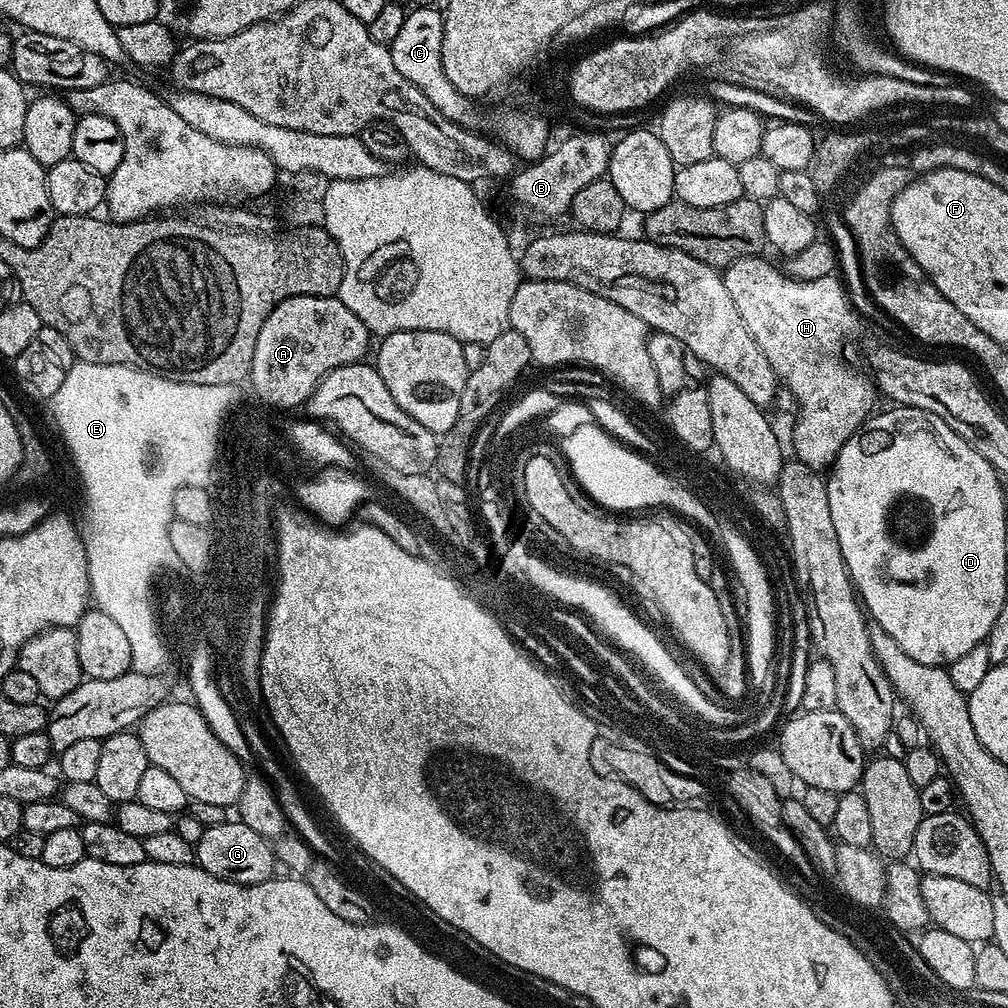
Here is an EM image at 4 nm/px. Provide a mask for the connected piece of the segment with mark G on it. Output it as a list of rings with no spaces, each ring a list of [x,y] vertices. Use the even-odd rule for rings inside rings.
[[[228,818],[220,825],[205,827],[202,838],[195,845],[195,863],[206,874],[235,884],[261,884],[273,879],[278,861],[273,845],[255,830],[243,824],[239,818]]]

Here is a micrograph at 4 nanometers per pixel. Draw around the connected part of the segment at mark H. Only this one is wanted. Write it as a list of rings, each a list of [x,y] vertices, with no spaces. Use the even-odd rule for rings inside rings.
[[[763,255],[750,258],[738,258],[723,269],[722,275],[726,291],[730,294],[738,314],[742,314],[742,322],[746,322],[746,330],[754,334],[754,342],[758,342],[762,354],[770,366],[774,366],[774,374],[781,385],[792,391],[800,413],[796,416],[796,425],[792,428],[792,448],[795,459],[806,466],[817,470],[831,469],[835,464],[842,446],[868,419],[873,411],[872,403],[878,400],[878,389],[867,375],[855,372],[844,361],[844,347],[856,328],[858,313],[848,298],[848,289],[839,275],[813,280],[795,280],[787,272],[776,268]]]

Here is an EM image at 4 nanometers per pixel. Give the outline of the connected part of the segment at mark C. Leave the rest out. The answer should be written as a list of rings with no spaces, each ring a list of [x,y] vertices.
[[[416,8],[413,12],[411,9],[402,22],[402,31],[390,46],[394,66],[398,66],[398,74],[402,74],[402,78],[410,78],[410,82],[414,82],[414,86],[418,86],[418,90],[422,90],[422,94],[426,94],[426,98],[430,98],[430,102],[450,118],[450,122],[473,130],[483,129],[484,112],[476,108],[477,101],[461,94],[454,82],[446,78],[446,70],[442,70],[443,29],[444,18],[437,9],[436,12],[432,8]]]

